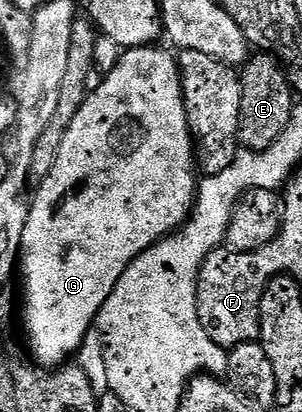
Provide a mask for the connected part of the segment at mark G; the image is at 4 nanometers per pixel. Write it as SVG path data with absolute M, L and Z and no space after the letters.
M143 47L128 49L116 63L111 73L101 78L98 90L91 92L83 101L80 111L72 119L66 129L64 139L60 143L60 151L56 155L56 163L52 163L48 176L41 178L38 194L29 202L30 214L24 227L22 247L20 250L20 273L22 269L22 325L26 328L28 353L42 367L62 367L71 360L70 357L79 352L83 342L87 340L86 332L98 320L98 312L104 307L108 295L116 287L116 283L124 275L124 271L140 254L149 249L163 237L169 237L175 229L187 220L192 211L196 196L196 158L194 146L190 140L190 128L186 122L186 108L182 102L182 80L178 77L178 62L169 57L159 47Z

